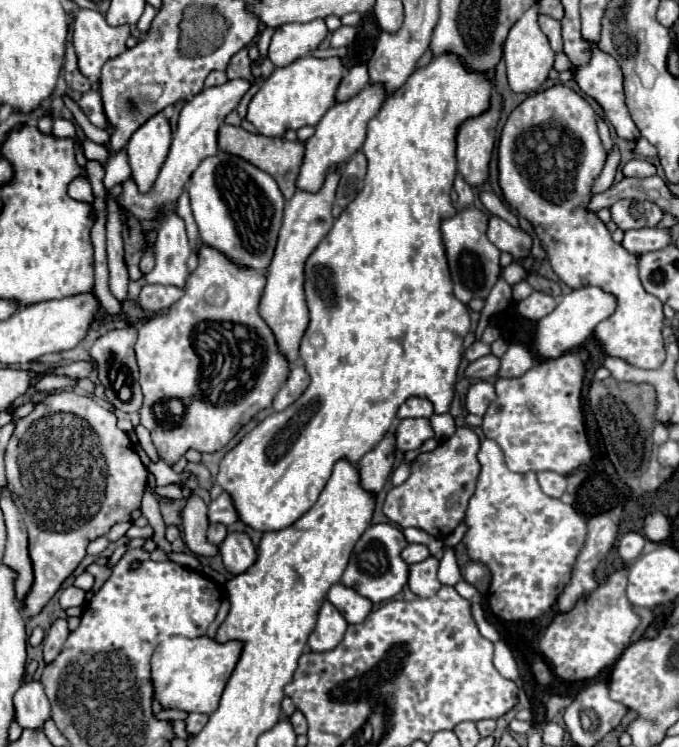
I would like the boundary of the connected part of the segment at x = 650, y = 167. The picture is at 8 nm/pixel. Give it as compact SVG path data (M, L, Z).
M631 159L625 167L623 167L623 175L625 177L639 177L639 179L645 179L645 177L651 177L651 175L657 175L657 167L645 159Z

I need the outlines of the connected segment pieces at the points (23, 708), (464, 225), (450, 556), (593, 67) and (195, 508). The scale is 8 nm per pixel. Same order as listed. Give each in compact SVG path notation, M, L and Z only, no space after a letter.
M29 681L19 687L13 697L15 703L15 719L23 729L41 731L45 721L51 717L51 703L43 693L43 685L39 681Z
M469 207L463 213L457 213L451 219L445 219L441 223L441 233L443 233L443 243L449 259L449 269L451 269L451 279L455 287L455 297L461 303L469 303L471 299L487 299L489 291L497 283L501 275L501 265L499 265L499 255L501 251L487 239L485 235L487 229L487 215L479 211L477 207Z
M445 547L445 555L439 565L439 581L443 585L457 585L461 579L463 577L461 577L457 559L455 559L455 551L453 551L453 547Z
M593 47L593 55L591 55L589 65L585 65L585 67L575 67L575 69L573 69L573 77L575 77L577 85L581 87L581 91L583 91L585 95L593 97L593 99L601 105L601 109L603 109L603 113L605 113L605 119L615 127L615 131L617 131L617 135L619 135L621 139L627 139L627 141L637 141L637 139L641 139L639 129L635 127L633 119L631 119L631 115L629 115L629 111L627 111L627 105L625 105L623 71L621 71L619 63L617 63L611 55L607 55L607 53L599 51L597 47Z
M193 495L187 501L187 507L183 511L183 535L185 535L185 543L191 549L191 553L195 553L195 555L215 557L219 553L219 547L213 545L213 543L207 543L207 537L205 537L205 529L207 527L209 527L207 505L203 503L203 499Z

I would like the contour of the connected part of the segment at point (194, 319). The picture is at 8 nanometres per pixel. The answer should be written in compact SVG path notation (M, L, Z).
M201 243L201 247L199 247L199 267L189 275L187 285L185 285L185 295L171 305L171 313L167 309L165 315L157 315L157 317L149 319L147 323L143 323L139 327L139 337L137 337L137 343L135 343L137 363L139 363L139 371L141 371L141 381L139 383L141 383L141 391L143 391L143 407L139 411L139 417L141 417L141 425L145 425L151 433L151 439L153 439L153 445L157 449L159 459L165 461L167 465L175 465L187 453L187 449L195 449L199 453L213 453L213 451L223 449L237 435L237 431L245 423L249 423L261 409L271 405L273 397L283 387L291 365L285 361L285 357L279 355L271 329L267 327L267 323L257 313L257 303L259 303L263 287L265 287L265 275L261 271L251 271L251 267L235 267L235 263L231 263L231 259L227 259L227 255L219 255L219 251L211 251L211 247Z

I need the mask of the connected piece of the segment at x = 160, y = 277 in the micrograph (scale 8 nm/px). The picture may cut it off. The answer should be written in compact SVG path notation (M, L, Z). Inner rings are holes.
M177 213L167 215L167 219L161 223L155 243L155 269L145 275L147 283L183 287L189 275L187 271L189 253L191 245L187 243L183 219L179 219Z

